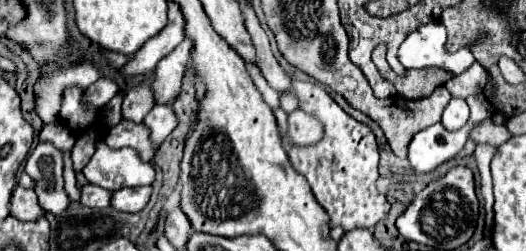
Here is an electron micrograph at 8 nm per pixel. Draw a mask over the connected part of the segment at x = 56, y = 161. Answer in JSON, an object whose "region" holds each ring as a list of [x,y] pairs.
{"region":[[[42,141],[28,155],[24,171],[36,181],[36,195],[40,207],[48,213],[62,213],[70,199],[64,191],[62,153],[48,141]]]}

